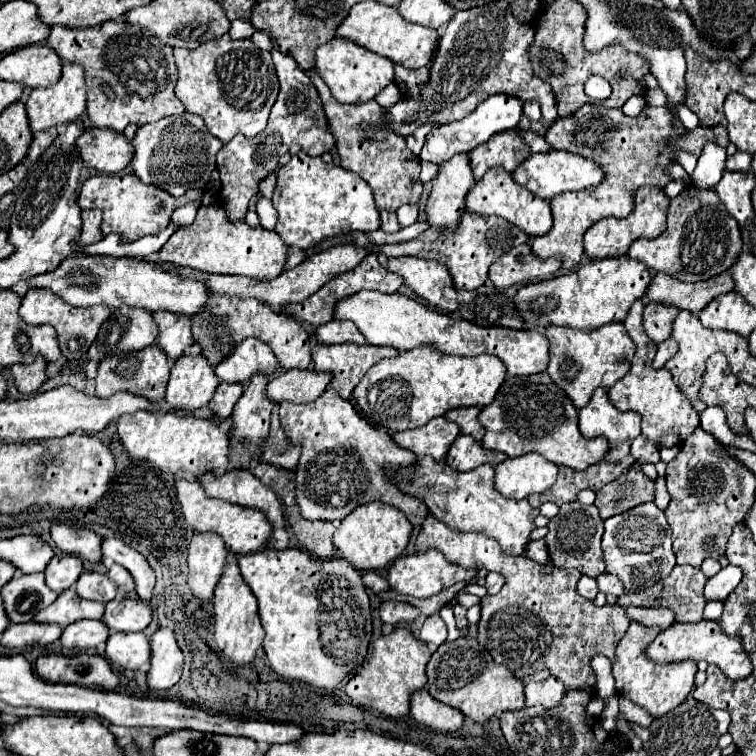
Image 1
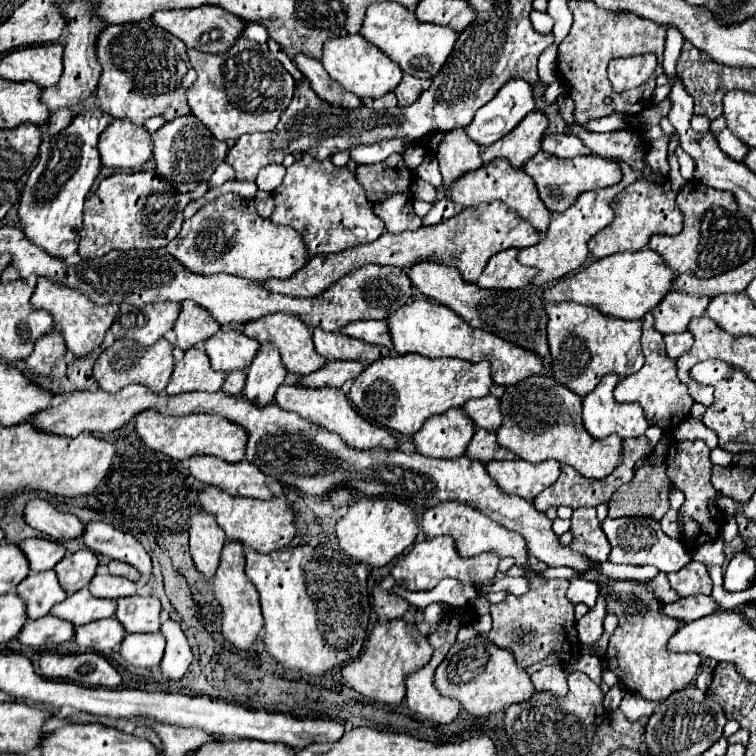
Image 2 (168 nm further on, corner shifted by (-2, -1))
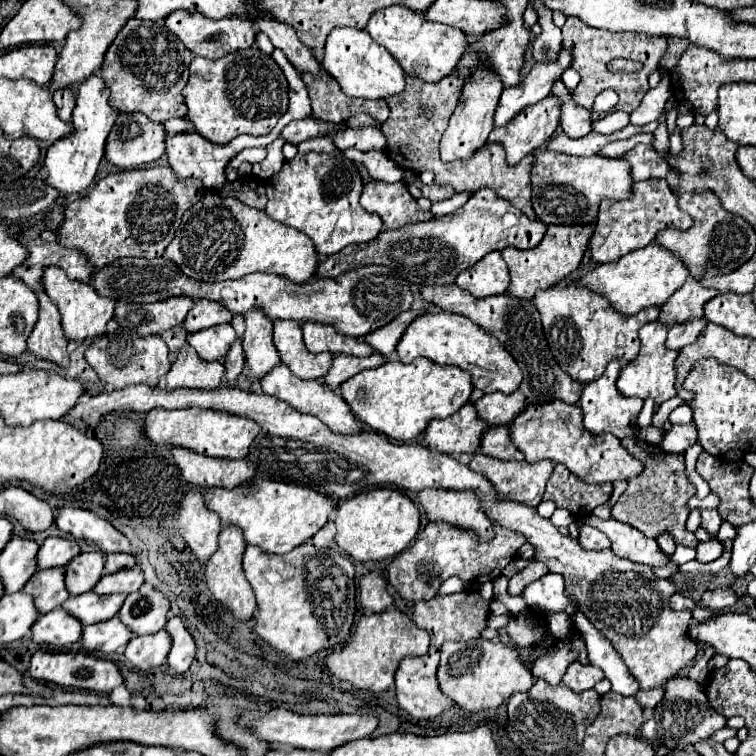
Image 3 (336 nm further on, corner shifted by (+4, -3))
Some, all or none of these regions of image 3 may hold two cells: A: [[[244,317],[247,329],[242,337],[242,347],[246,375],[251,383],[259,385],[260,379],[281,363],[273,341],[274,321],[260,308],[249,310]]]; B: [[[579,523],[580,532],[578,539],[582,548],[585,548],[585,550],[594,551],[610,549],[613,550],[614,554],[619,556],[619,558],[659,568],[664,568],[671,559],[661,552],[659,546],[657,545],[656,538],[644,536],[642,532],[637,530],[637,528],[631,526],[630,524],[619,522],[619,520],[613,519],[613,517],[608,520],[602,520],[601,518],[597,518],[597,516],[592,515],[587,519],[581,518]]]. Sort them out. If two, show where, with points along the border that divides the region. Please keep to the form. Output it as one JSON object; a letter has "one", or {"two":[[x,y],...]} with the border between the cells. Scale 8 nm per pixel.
{"A":"one","B":{"two":[[586,519],[590,525],[596,527],[608,537],[610,548]]}}

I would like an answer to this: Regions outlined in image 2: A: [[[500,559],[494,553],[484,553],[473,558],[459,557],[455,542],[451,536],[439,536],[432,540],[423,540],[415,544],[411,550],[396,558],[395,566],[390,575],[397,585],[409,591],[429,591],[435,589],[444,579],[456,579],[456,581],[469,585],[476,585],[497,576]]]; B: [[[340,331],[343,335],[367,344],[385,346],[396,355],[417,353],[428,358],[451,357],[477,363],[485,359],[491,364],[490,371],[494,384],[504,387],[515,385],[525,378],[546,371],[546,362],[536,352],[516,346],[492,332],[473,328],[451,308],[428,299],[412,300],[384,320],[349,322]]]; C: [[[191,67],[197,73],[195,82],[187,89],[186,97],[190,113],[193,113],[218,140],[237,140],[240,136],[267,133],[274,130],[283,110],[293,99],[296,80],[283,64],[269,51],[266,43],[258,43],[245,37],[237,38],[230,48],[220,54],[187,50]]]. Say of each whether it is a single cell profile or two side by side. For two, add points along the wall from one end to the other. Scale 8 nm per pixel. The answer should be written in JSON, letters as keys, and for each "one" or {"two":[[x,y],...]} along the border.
{"A":"one","B":{"two":[[384,318],[388,334],[392,349]]},"C":"one"}

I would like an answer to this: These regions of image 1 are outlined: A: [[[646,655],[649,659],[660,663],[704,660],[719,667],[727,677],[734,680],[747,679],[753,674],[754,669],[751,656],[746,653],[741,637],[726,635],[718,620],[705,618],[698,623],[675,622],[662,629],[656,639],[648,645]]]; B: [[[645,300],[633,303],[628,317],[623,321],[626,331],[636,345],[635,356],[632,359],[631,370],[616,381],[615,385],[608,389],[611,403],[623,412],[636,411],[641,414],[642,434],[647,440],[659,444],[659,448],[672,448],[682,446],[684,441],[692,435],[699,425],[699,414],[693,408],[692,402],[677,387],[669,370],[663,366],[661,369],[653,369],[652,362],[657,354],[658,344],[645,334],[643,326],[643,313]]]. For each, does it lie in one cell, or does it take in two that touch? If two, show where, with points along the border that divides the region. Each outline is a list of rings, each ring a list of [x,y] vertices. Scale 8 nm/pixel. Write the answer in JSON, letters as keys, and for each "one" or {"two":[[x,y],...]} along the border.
{"A":"one","B":"one"}

